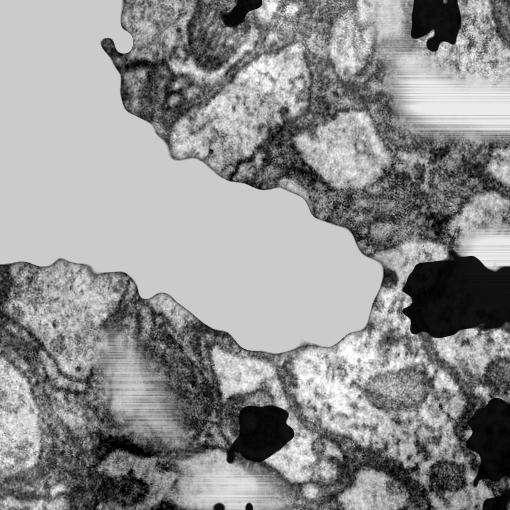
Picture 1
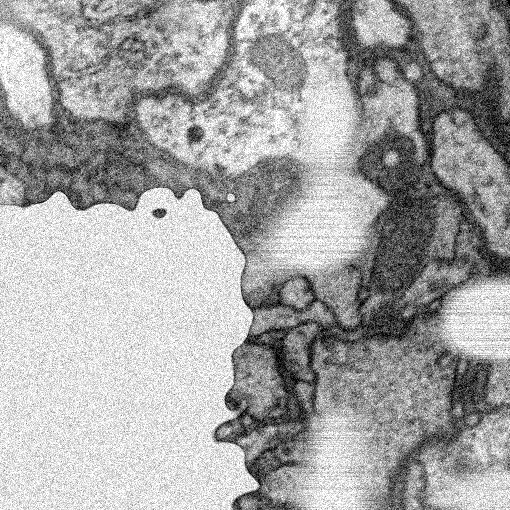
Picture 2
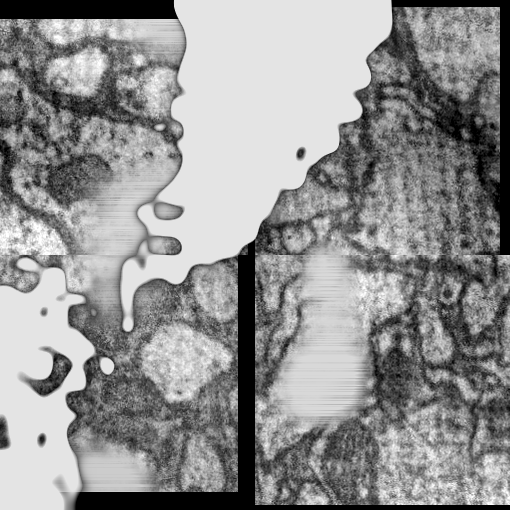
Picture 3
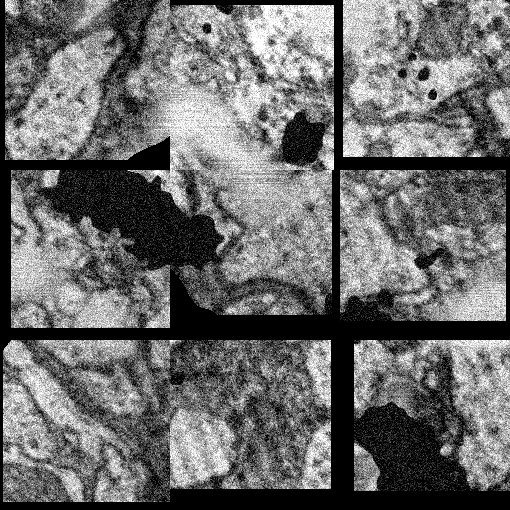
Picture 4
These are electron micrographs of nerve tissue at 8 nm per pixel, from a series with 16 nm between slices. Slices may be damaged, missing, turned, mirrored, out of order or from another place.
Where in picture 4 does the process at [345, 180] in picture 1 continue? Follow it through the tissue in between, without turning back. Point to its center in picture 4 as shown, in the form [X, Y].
[196, 447]

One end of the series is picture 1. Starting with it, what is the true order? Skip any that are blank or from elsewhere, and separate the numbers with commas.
1, 2, 3, 4

